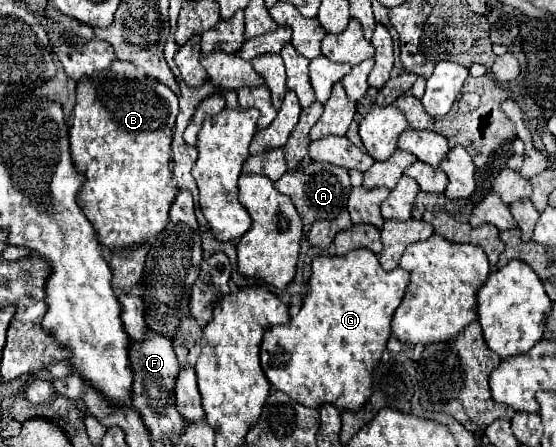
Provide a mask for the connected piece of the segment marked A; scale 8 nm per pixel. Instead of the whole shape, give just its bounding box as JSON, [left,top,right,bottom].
[275,161,351,227]

